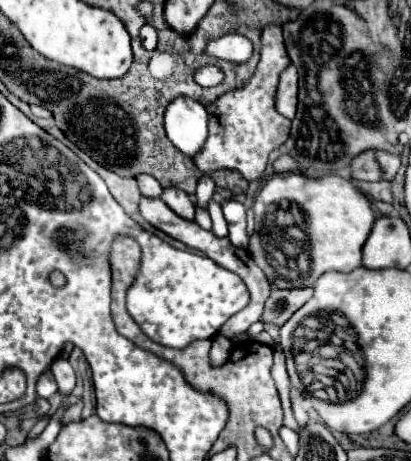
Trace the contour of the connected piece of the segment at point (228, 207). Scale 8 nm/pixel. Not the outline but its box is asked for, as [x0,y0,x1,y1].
[222,198,248,248]

